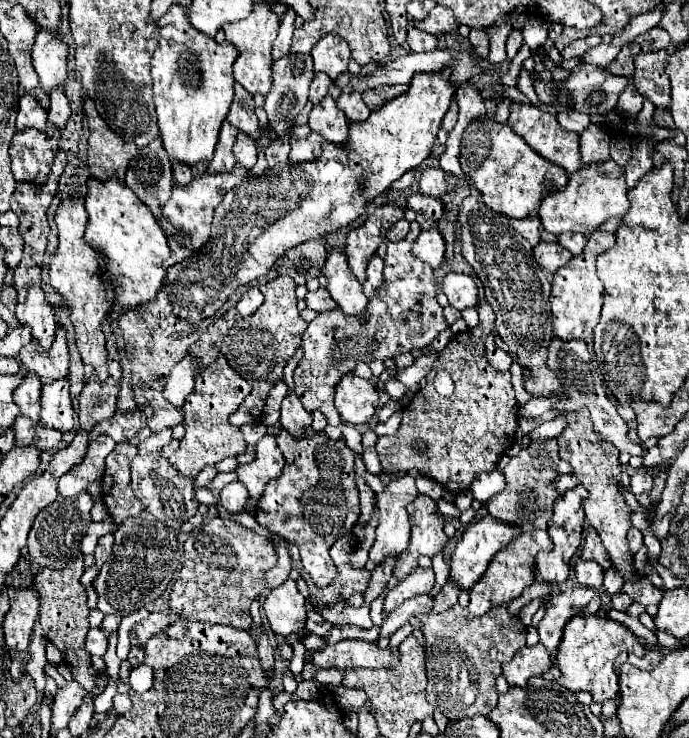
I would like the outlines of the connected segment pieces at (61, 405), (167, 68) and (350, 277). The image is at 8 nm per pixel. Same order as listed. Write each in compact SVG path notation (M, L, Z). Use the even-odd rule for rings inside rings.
M62 377L42 389L42 411L40 421L48 427L68 433L74 427L74 409L70 399L70 381Z
M172 5L156 23L158 49L150 61L154 107L164 149L170 157L196 165L202 159L212 159L218 143L220 125L228 115L234 97L232 65L238 59L238 47L216 43L212 37L190 29L186 7Z
M338 249L330 251L322 273L328 279L326 289L328 289L330 297L338 303L342 313L364 317L368 299L362 293L362 285L356 281L354 273L350 271L344 251L338 251Z

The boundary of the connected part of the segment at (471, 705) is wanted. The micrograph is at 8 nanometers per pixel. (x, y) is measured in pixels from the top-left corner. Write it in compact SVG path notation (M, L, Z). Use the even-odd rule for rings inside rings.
M458 603L444 613L420 615L420 621L424 623L422 633L426 637L430 705L448 719L488 715L498 701L496 677L502 673L500 667L526 645L528 629L506 607L490 609L482 617L468 619L466 609Z

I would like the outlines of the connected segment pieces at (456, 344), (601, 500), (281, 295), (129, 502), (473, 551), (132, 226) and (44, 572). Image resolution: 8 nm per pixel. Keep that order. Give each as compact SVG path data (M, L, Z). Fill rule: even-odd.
M486 303L480 305L477 309L480 313L480 323L473 329L454 335L446 345L446 349L440 351L436 365L432 367L432 371L426 377L428 385L424 389L420 389L412 397L412 401L408 403L408 407L406 407L408 413L404 413L404 419L402 419L398 433L394 437L380 437L376 441L376 451L378 451L378 457L380 457L386 473L394 475L394 473L402 473L402 471L416 467L422 475L432 477L438 483L442 483L444 489L448 489L450 493L460 495L460 493L470 489L470 483L476 475L486 473L486 471L494 471L500 457L506 453L506 449L512 447L516 431L518 431L518 403L516 403L514 389L512 389L512 375L510 371L496 371L486 361L485 349L480 345L484 345L486 337L494 331L494 311ZM442 369L452 373L452 381L456 385L452 397L442 397L434 389L434 375ZM414 441L426 443L426 455L414 453L414 449L412 449Z
M560 413L560 415L568 419L564 433L558 437L560 457L574 467L574 475L590 493L588 501L584 503L586 519L590 521L592 527L598 529L602 543L614 561L614 567L620 569L622 577L638 579L640 575L634 571L634 557L628 549L628 539L626 539L628 529L632 527L630 521L632 509L624 501L624 489L620 483L620 475L622 475L622 465L618 461L620 451L614 445L610 445L610 441L594 433L594 425L590 425L590 417L586 417L586 413Z
M276 277L258 289L264 295L264 303L260 309L248 317L242 317L234 323L234 327L228 331L228 335L222 339L222 355L228 359L230 367L236 369L254 389L244 399L240 409L230 417L230 421L240 427L244 423L258 421L262 417L264 399L278 381L284 379L284 367L288 359L296 353L296 349L302 345L302 333L308 327L308 323L300 317L300 311L296 307L296 295L294 295L296 283L290 277Z
M122 441L106 457L106 471L102 477L102 501L108 507L116 525L142 511L142 503L134 497L134 491L130 487L130 463L136 455L138 447L130 441Z
M486 515L484 519L472 523L464 531L464 535L460 537L460 541L456 543L456 549L454 549L452 557L450 557L450 575L448 575L448 579L452 583L456 583L460 591L470 591L472 585L484 575L484 571L486 571L490 559L494 557L494 553L498 553L500 549L504 549L516 535L518 535L516 527L506 525L504 521L496 521L490 515Z
M88 179L86 211L90 215L86 227L86 241L106 257L108 263L106 277L114 283L116 299L110 315L102 323L106 337L112 337L114 335L114 329L110 329L112 321L118 321L124 311L148 303L160 293L166 275L164 261L170 257L170 247L166 243L164 231L160 229L150 209L134 195L130 187L118 183L116 179L110 181Z
M80 555L66 567L50 569L42 565L34 577L34 591L38 591L40 601L42 601L42 611L40 611L40 627L50 643L54 643L60 653L64 655L64 661L72 667L74 681L78 681L88 695L96 697L104 691L106 683L100 679L96 669L90 663L90 653L84 647L84 639L88 633L88 605L86 605L86 591L80 583L80 577L84 573L84 555Z

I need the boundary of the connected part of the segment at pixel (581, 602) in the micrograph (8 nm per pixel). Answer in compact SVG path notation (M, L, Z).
M586 587L570 589L546 601L546 615L536 629L540 635L540 643L550 651L552 659L558 653L558 645L562 641L562 629L566 627L566 621L570 621L570 617L578 613L598 613L598 609L600 609L598 591Z

